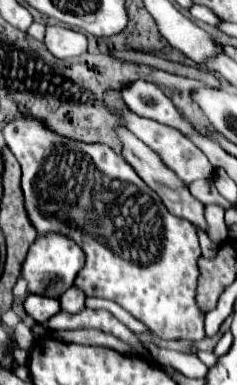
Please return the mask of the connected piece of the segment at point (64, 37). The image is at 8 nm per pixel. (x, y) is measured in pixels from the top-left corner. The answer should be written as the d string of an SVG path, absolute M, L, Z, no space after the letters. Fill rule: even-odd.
M46 26L44 44L56 58L74 58L86 50L86 36L64 26Z

